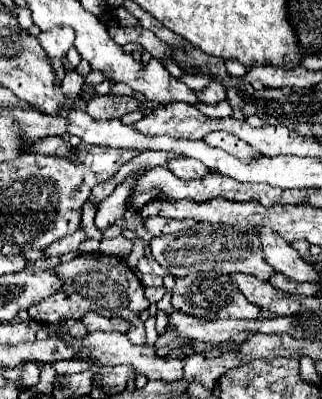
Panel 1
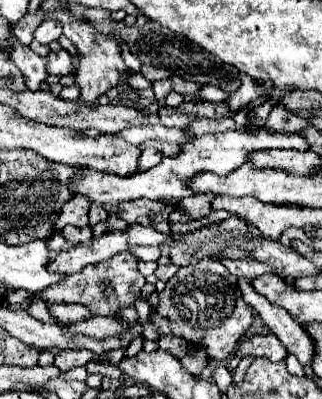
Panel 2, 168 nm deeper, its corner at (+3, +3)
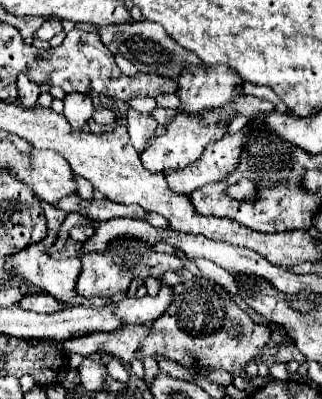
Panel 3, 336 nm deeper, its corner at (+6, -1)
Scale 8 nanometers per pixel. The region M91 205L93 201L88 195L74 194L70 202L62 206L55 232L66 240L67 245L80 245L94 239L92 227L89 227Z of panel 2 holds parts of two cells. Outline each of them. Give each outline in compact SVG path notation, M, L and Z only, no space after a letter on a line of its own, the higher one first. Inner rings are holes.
M74 194L70 202L62 206L55 232L59 234L68 225L89 225L89 209L91 205L93 205L93 201L88 198L88 195Z
M68 225L58 235L66 240L67 245L80 245L94 239L92 227L89 225Z

